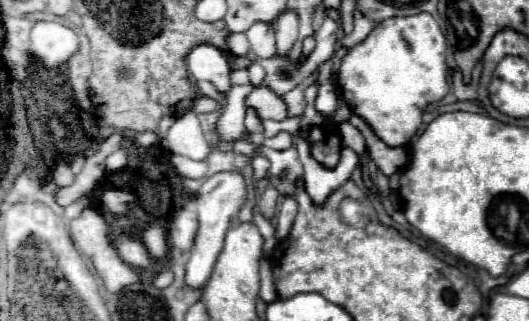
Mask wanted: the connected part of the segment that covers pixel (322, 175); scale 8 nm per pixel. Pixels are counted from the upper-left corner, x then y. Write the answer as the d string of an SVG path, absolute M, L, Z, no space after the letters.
M294 137L294 145L298 149L300 161L304 165L304 189L310 195L312 203L322 207L330 193L342 187L352 171L358 165L358 155L352 149L344 149L340 153L340 161L336 167L326 167L310 155L310 143L302 137Z

